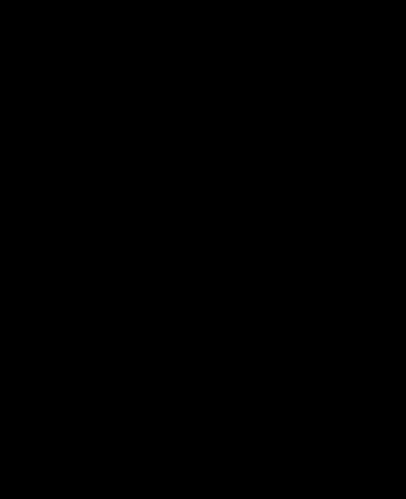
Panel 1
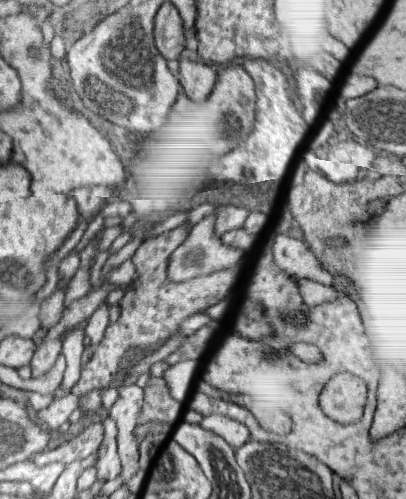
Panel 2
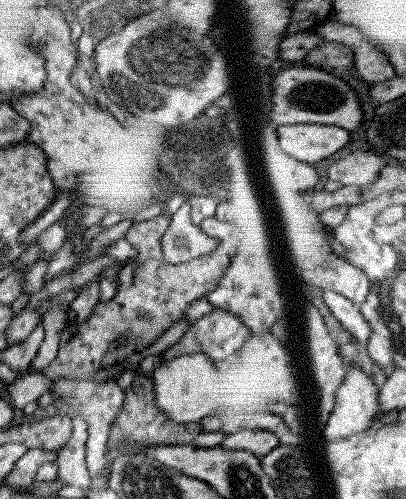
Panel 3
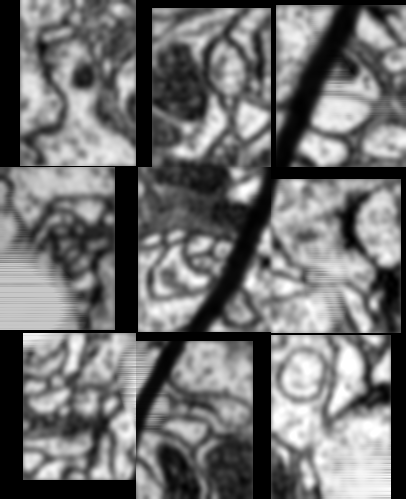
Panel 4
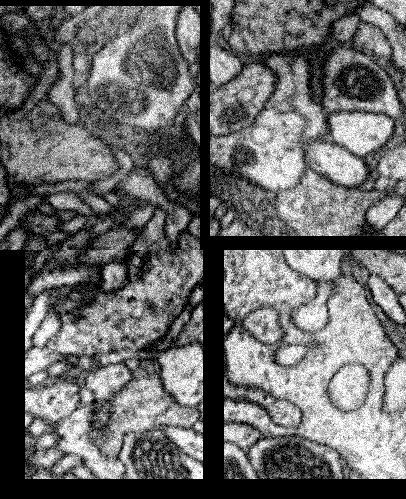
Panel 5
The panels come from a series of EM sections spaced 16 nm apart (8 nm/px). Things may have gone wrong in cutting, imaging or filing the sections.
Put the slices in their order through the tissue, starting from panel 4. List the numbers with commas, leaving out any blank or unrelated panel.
4, 2, 3, 5

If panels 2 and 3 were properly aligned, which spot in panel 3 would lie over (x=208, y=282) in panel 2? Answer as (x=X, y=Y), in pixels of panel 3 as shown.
(x=201, y=267)

